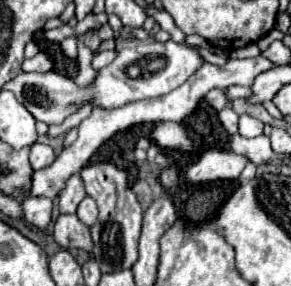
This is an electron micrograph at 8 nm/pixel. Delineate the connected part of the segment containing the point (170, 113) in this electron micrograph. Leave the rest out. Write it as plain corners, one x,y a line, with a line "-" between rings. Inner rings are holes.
256,56
256,58
244,58
244,60
228,60
226,66
214,66
214,64
208,64
204,62
182,86
178,86
176,90
164,94
164,96
158,96
158,98
152,98
152,100
140,100
136,104
126,104
124,108
116,108
112,112
104,112
102,108
94,108
92,114
88,118
84,118
78,126
78,140
70,146
70,148
64,148
62,154
54,160
52,166
44,168
44,170
38,170
32,174
32,190
30,194
32,196
46,196
46,198
56,198
66,180
72,176
72,174
78,174
90,160
90,156
102,146
106,144
116,132
120,130
126,130
130,126
136,126
136,124
144,124
144,122
166,122
166,120
184,120
188,118
200,104
200,100
212,90
212,88
220,88
220,90
226,90
228,86
234,86
234,84
240,84
240,86
252,86
254,78
272,68
274,64
270,60
266,60
264,56

